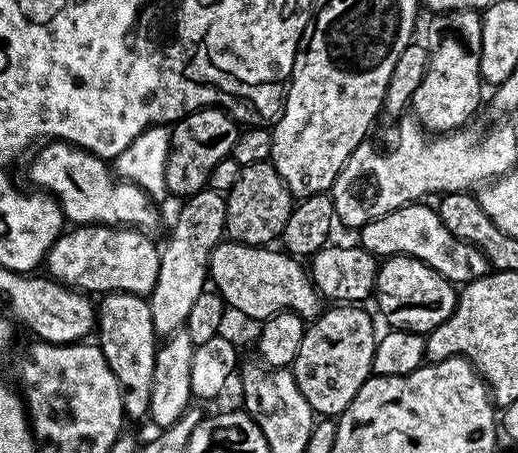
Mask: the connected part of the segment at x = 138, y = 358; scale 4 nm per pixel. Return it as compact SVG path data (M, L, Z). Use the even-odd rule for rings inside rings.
M115 291L104 296L97 307L96 338L115 381L121 386L121 400L126 420L145 419L151 405L151 380L155 377L155 357L159 337L151 325L148 298Z

